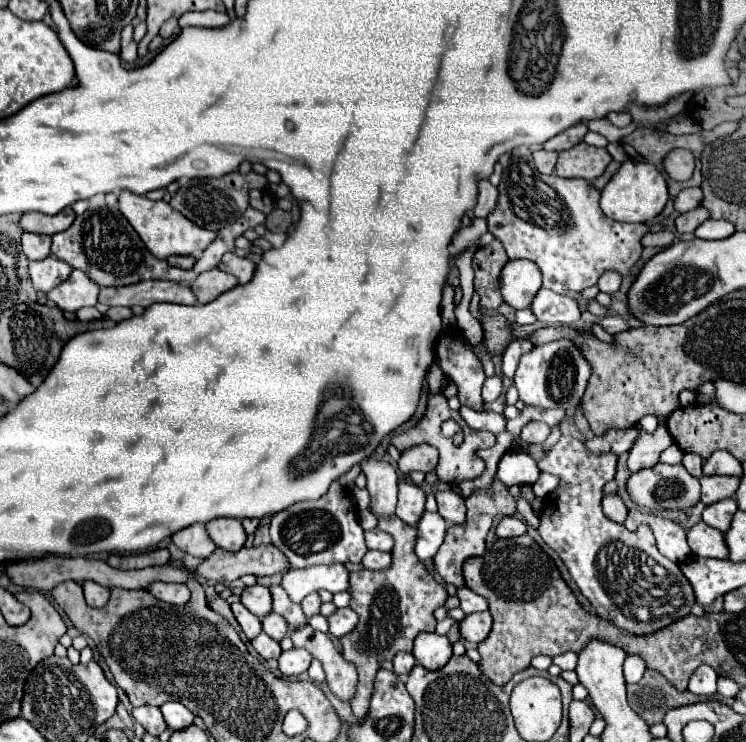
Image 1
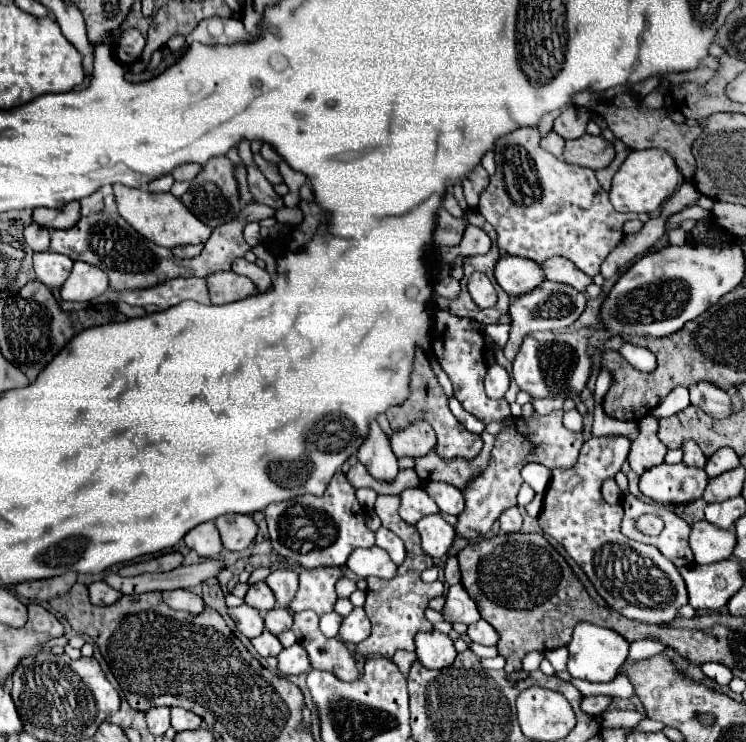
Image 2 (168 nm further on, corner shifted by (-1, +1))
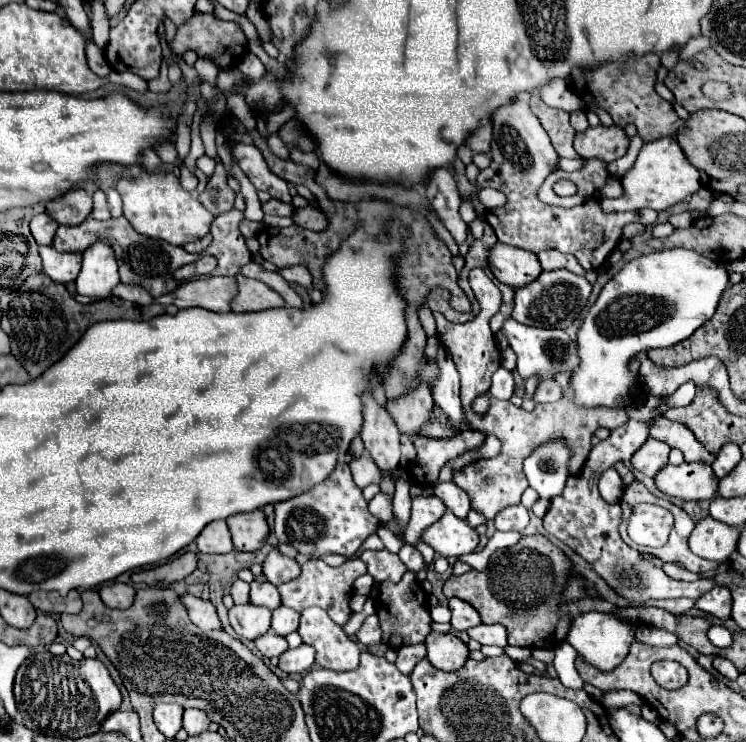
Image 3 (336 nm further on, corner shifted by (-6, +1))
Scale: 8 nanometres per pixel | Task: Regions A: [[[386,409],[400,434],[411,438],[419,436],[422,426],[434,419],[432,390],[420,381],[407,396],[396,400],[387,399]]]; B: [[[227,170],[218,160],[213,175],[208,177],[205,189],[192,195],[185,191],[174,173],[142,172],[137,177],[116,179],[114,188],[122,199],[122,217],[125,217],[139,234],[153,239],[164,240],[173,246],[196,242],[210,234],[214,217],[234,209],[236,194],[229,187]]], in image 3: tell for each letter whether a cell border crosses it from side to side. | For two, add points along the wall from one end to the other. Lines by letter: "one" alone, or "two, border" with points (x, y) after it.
A: one
B: two, border (196, 195), (197, 200), (213, 217)

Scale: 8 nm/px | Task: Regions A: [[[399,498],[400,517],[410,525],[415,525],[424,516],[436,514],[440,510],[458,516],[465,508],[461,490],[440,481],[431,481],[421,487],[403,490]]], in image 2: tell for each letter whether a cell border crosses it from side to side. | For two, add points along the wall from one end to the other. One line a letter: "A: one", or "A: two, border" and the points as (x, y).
A: two, border (424, 486), (424, 491), (439, 510)

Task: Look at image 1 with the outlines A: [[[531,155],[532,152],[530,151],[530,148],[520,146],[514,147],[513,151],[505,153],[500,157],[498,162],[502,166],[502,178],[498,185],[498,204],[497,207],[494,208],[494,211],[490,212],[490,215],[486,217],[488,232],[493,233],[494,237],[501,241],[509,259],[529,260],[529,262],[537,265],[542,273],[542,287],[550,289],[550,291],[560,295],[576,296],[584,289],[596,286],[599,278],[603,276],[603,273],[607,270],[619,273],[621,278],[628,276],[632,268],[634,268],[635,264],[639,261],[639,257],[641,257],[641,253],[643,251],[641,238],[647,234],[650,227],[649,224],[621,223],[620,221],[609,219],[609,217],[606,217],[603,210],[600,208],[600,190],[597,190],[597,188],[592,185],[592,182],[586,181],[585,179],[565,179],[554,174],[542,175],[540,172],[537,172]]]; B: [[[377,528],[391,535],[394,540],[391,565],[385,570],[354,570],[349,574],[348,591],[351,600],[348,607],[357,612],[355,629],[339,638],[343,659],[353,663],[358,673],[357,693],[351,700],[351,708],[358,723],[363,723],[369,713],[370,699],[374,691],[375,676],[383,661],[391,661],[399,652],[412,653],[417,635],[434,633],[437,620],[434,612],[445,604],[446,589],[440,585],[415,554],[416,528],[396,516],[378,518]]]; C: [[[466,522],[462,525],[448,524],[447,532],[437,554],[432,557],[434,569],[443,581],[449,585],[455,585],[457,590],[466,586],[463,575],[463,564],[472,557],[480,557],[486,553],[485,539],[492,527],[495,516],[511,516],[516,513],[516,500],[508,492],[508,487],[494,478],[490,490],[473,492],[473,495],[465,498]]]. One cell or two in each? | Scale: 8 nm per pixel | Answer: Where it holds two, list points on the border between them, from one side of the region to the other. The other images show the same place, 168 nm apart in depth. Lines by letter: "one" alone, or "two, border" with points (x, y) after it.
A: one
B: one
C: one

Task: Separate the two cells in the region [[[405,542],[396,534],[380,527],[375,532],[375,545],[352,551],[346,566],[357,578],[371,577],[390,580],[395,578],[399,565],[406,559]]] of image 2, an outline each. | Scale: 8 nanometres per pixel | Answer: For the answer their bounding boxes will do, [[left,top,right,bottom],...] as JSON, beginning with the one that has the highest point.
[[375,527,406,565],[346,545,399,580]]

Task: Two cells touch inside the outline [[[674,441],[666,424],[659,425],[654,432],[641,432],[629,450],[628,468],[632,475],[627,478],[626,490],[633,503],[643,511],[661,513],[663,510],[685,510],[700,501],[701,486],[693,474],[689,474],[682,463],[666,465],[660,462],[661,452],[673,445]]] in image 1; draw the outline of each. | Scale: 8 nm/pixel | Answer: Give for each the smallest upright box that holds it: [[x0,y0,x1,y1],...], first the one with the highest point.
[[628,424,674,472],[626,463,701,513]]

